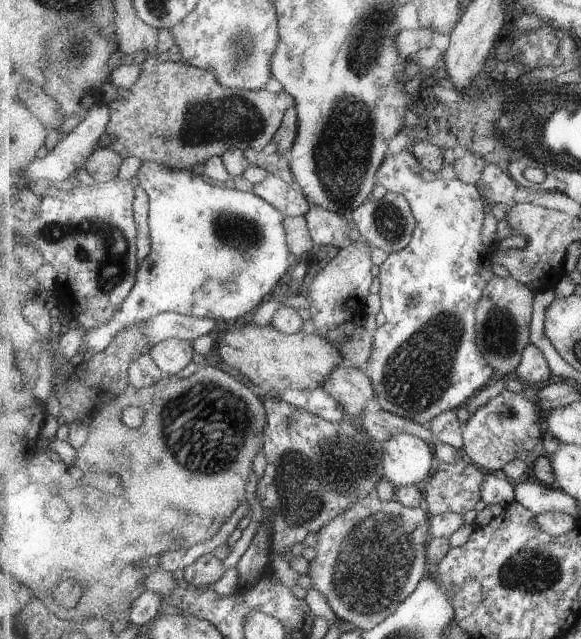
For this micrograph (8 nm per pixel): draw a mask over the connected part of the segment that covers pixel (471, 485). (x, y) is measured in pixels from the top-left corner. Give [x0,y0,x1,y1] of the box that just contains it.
[422,459,487,518]

